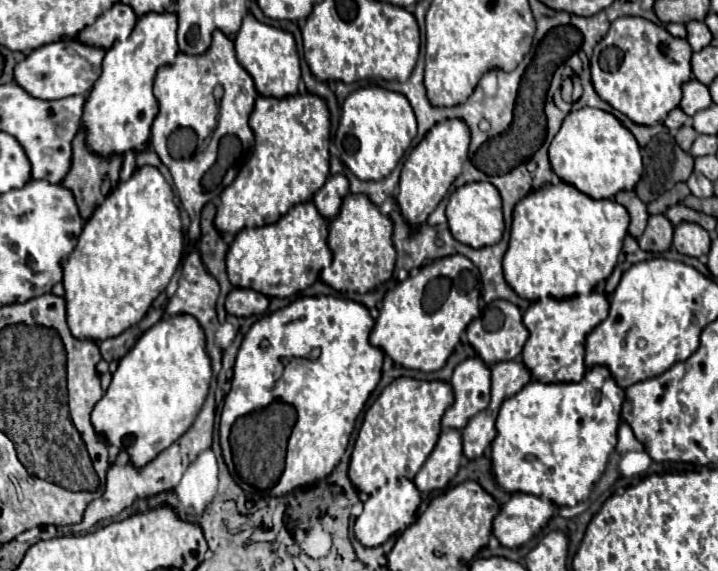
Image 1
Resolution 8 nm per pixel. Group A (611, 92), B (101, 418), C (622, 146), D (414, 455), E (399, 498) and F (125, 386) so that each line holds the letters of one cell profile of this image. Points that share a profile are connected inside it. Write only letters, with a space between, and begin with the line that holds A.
A
B F
C
D
E

